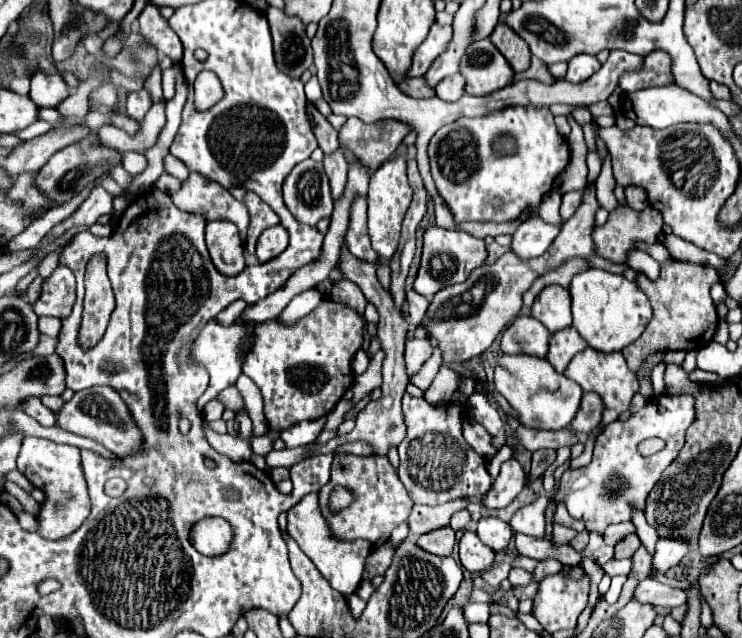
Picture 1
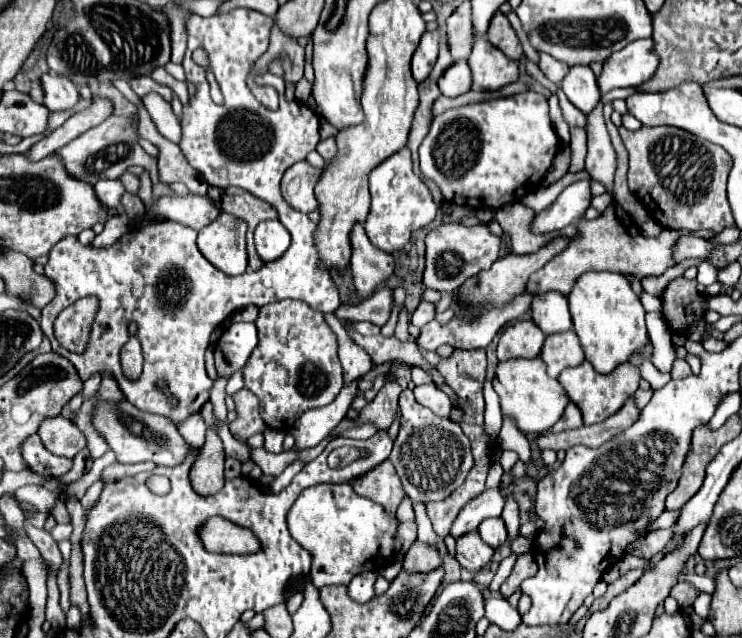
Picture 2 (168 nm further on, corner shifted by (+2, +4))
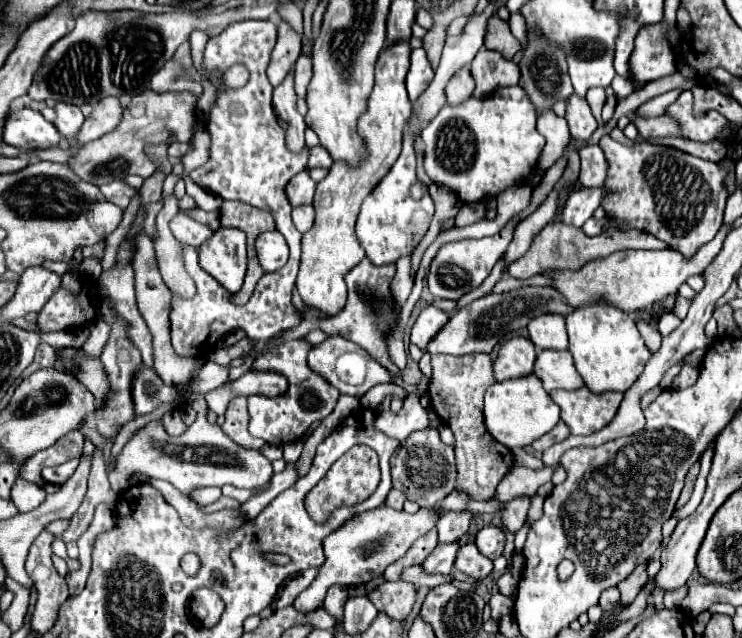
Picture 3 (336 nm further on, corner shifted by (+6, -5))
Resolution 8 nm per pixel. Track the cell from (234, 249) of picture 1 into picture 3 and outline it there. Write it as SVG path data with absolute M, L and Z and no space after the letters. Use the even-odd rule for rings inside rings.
M220 227L200 245L200 267L230 293L240 291L246 273L246 235L240 229Z

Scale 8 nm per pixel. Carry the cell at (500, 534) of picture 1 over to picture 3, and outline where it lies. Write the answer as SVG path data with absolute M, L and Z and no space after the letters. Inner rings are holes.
M484 527L476 535L476 547L488 559L496 559L504 551L504 539L506 539L504 529L500 529L500 527Z

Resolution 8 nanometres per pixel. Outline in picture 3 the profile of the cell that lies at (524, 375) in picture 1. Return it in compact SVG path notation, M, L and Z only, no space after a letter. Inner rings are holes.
M534 373L494 383L486 391L484 397L486 429L496 441L506 445L508 449L532 445L532 441L546 435L558 421L560 421L560 409L556 407L552 397L544 391L540 379L536 379Z

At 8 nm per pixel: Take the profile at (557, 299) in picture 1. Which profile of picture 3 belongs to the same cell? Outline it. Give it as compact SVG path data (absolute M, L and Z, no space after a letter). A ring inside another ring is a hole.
M538 315L538 319L532 319L528 323L528 333L536 349L568 349L568 337L562 315Z

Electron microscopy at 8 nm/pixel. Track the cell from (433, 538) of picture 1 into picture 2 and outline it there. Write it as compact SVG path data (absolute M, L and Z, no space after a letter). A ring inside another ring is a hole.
M418 540L410 546L410 550L404 556L406 574L426 574L436 570L440 564L442 564L442 554L436 548L426 546Z

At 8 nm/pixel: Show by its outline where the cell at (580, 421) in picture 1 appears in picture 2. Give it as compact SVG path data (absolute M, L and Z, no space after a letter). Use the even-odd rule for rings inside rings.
M568 404L562 418L548 430L548 432L562 432L562 430L570 430L570 428L580 428L584 422L580 418L580 410L576 410L576 406Z

